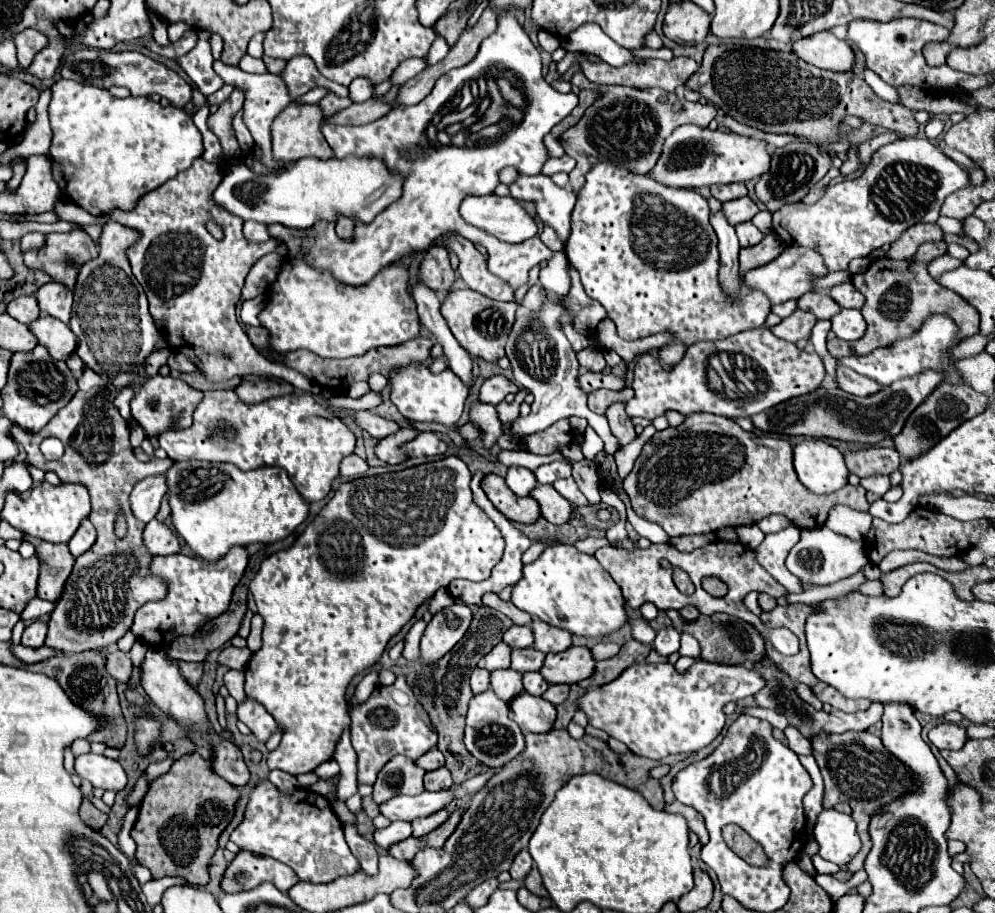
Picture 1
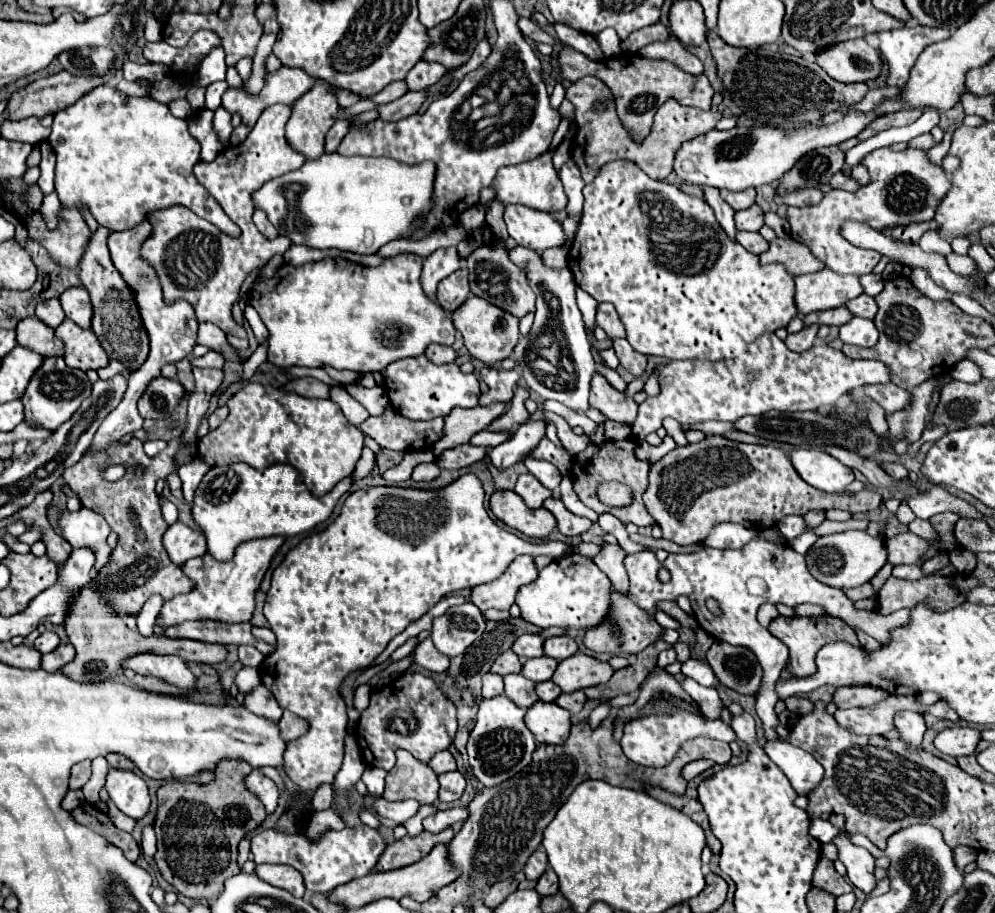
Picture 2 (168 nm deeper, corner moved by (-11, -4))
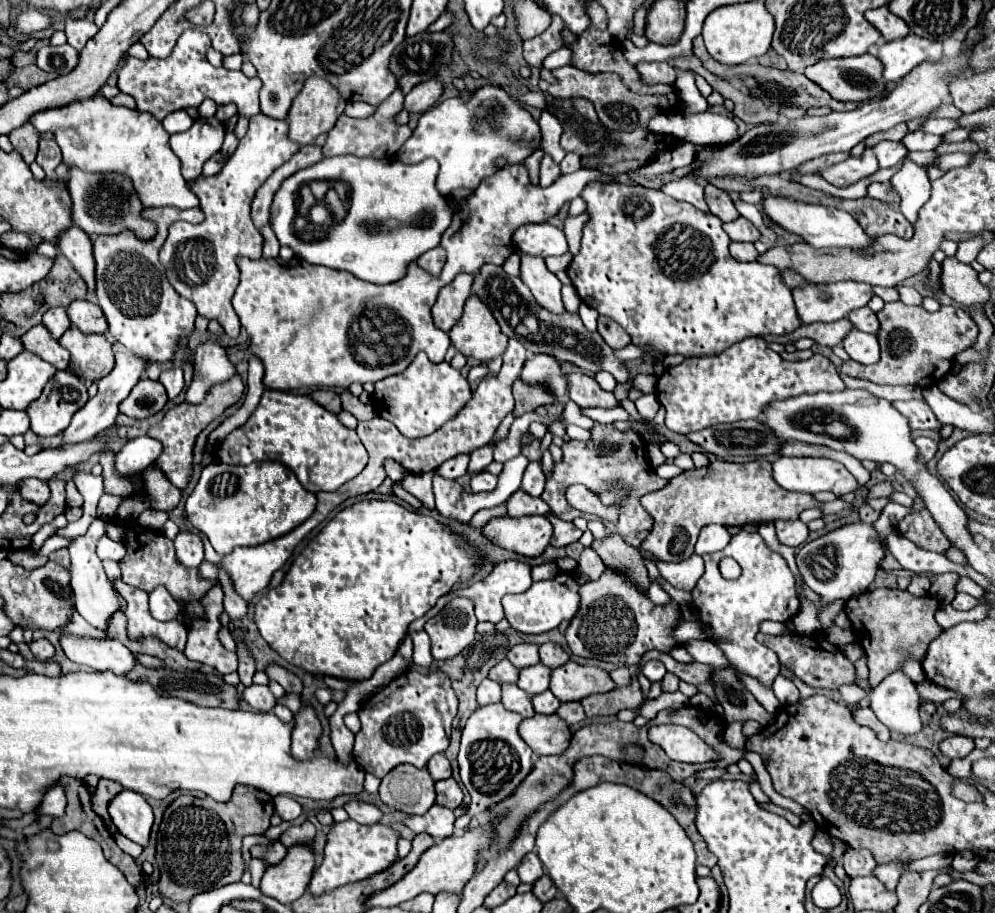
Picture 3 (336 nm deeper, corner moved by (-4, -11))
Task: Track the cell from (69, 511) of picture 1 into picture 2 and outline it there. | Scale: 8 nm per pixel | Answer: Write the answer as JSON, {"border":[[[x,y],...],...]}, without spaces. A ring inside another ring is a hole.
{"border":[[[80,508],[76,512],[62,510],[58,514],[58,526],[62,530],[62,538],[72,544],[72,548],[90,546],[96,550],[96,570],[100,570],[110,556],[110,548],[106,538],[110,534],[108,522],[100,512],[90,508]]]}

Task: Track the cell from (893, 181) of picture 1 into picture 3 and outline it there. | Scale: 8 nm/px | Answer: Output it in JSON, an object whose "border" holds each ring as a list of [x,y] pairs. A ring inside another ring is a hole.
{"border":[[[865,147],[861,157],[849,157],[833,167],[823,167],[823,171],[819,175],[835,187],[847,187],[863,177],[869,177],[877,169],[879,169],[879,165],[877,165],[873,149]]]}

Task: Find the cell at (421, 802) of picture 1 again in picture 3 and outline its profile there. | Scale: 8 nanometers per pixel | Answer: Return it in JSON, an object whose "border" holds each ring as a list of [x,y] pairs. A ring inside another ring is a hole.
{"border":[[[349,799],[347,803],[343,803],[343,809],[349,813],[349,819],[361,823],[361,825],[373,825],[379,823],[379,819],[383,817],[383,813],[369,803],[363,803],[359,799]]]}

